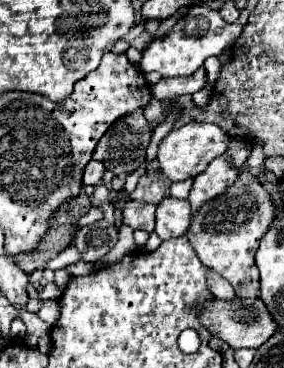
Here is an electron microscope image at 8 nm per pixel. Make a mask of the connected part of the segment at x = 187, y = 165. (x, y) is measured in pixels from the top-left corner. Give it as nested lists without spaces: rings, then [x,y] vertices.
[[[188,122],[180,128],[174,128],[158,146],[158,162],[164,172],[172,182],[182,182],[188,178],[196,178],[206,170],[206,166],[222,156],[230,144],[230,136],[218,126],[210,122]]]

